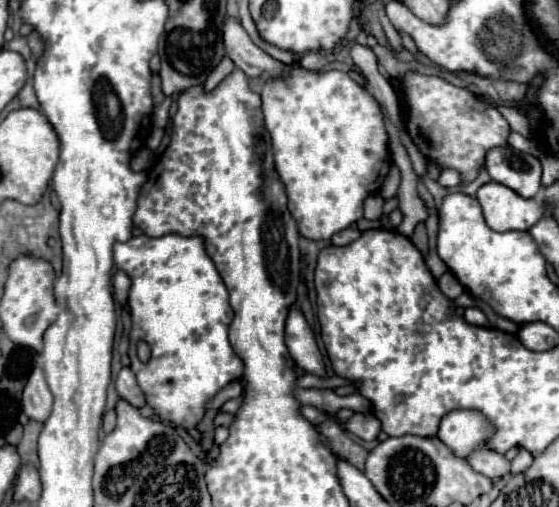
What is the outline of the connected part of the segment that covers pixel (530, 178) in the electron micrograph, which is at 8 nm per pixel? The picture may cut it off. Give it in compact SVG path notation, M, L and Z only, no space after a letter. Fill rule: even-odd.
M509 145L489 149L483 167L493 181L513 189L521 197L535 197L541 187L539 159Z

